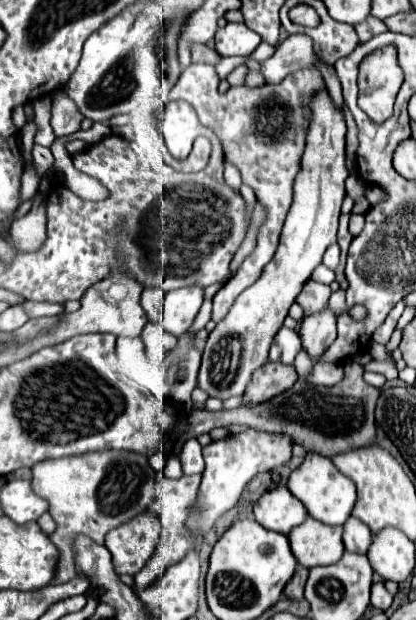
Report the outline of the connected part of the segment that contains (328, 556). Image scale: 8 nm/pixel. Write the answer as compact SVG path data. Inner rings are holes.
M307 517L305 523L297 525L287 537L291 551L299 565L317 567L317 565L333 565L345 553L341 525L325 525L313 517Z

